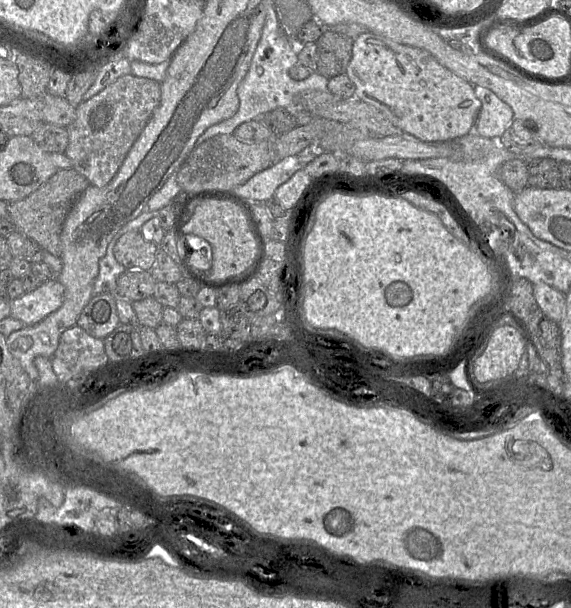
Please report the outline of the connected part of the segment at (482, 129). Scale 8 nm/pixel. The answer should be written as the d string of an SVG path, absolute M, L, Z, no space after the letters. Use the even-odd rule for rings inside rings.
M474 86L474 93L481 101L474 132L484 138L499 139L514 120L512 108L485 87Z

